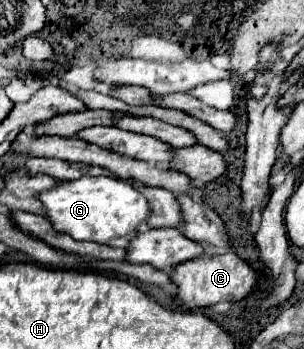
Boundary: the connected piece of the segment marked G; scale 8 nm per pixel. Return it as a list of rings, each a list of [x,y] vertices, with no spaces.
[[[81,177],[77,181],[59,183],[55,189],[39,195],[45,207],[45,217],[53,223],[57,231],[69,233],[79,241],[95,241],[109,243],[113,237],[131,235],[137,231],[141,223],[145,223],[151,215],[149,201],[143,193],[139,193],[131,183],[117,177]]]

